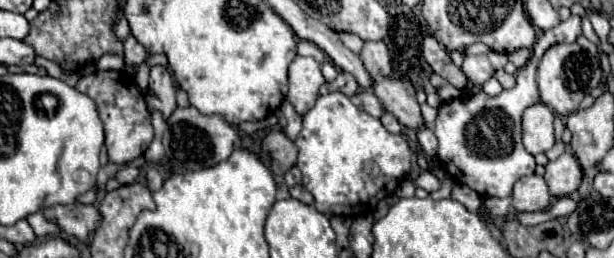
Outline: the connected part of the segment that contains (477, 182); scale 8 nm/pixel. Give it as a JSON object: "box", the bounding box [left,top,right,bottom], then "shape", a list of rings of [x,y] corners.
{"box":[435,16,581,196],"shape":[[[569,16],[565,22],[559,22],[555,28],[543,32],[543,36],[533,46],[533,58],[525,68],[517,72],[517,86],[503,90],[499,96],[489,98],[485,92],[473,96],[461,96],[451,102],[443,102],[437,110],[435,136],[439,140],[437,158],[443,170],[459,184],[467,184],[479,196],[511,196],[513,184],[527,174],[535,172],[533,156],[523,148],[521,142],[521,116],[527,106],[539,102],[537,88],[537,60],[543,52],[557,42],[575,42],[581,36],[581,16]]]}

